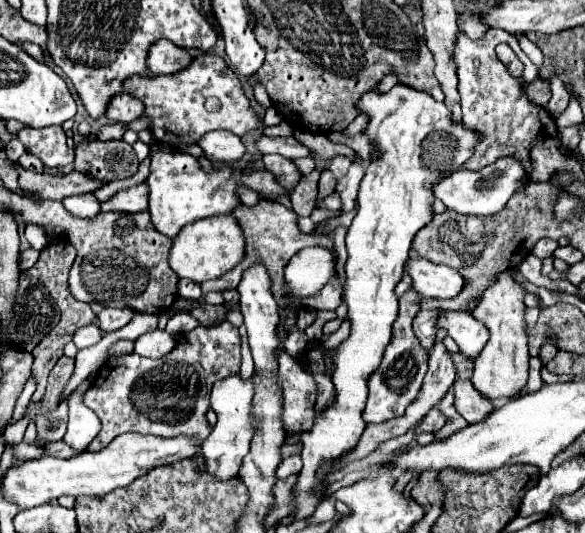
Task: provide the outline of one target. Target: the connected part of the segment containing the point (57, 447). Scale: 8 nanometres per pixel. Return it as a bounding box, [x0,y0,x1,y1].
[46,442,80,458]

